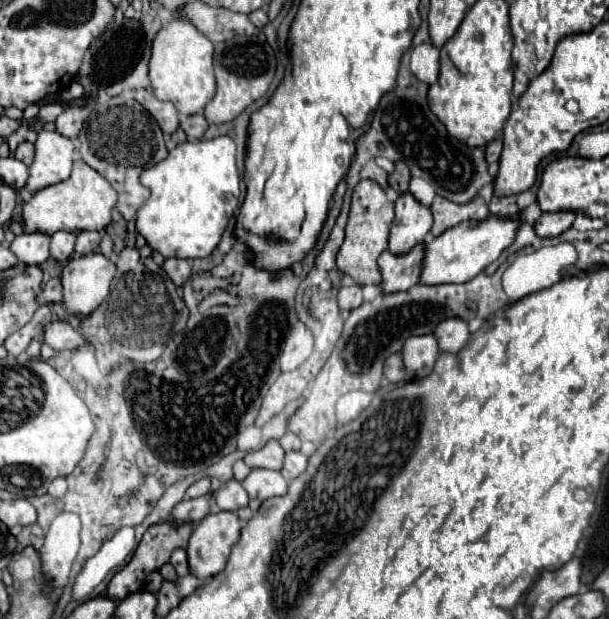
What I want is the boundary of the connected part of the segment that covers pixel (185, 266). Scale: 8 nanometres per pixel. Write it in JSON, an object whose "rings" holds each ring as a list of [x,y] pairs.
{"rings":[[[168,258],[164,262],[164,272],[168,274],[168,278],[180,288],[184,282],[188,282],[190,278],[190,262],[188,260],[180,260],[180,258]]]}

